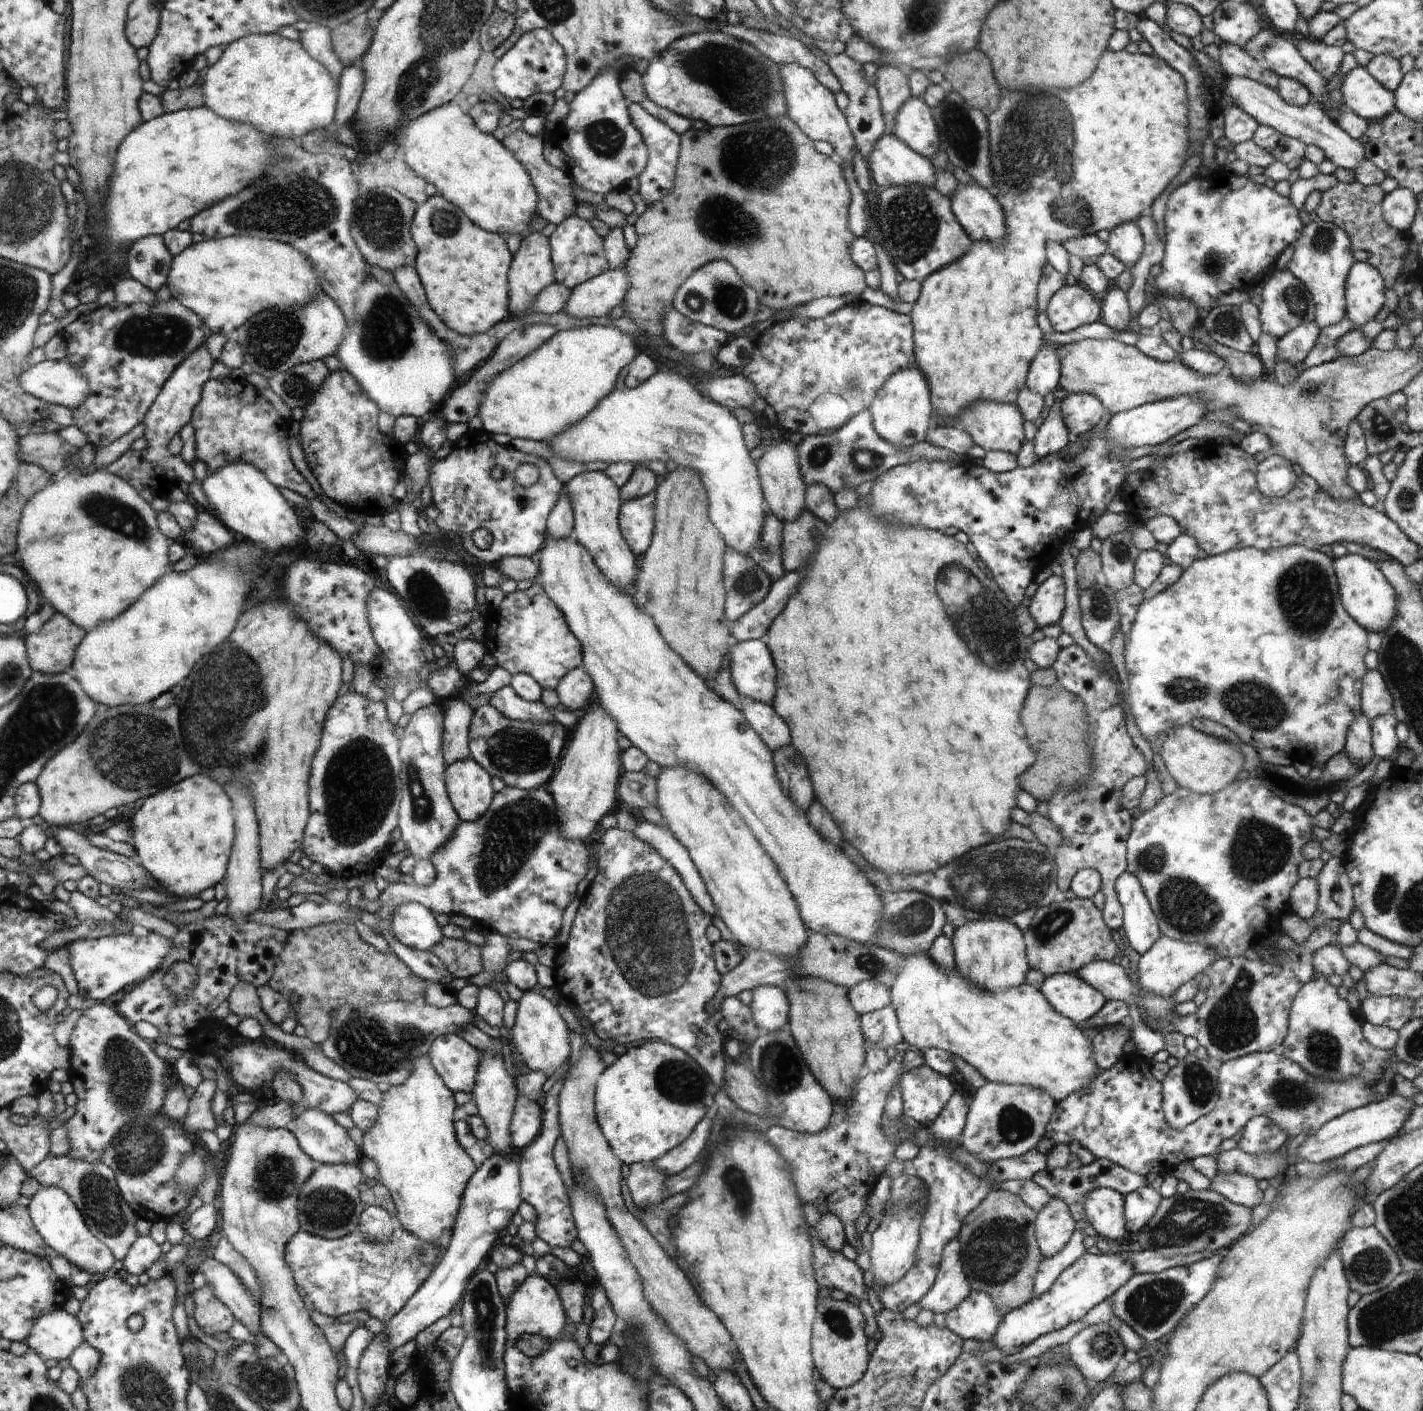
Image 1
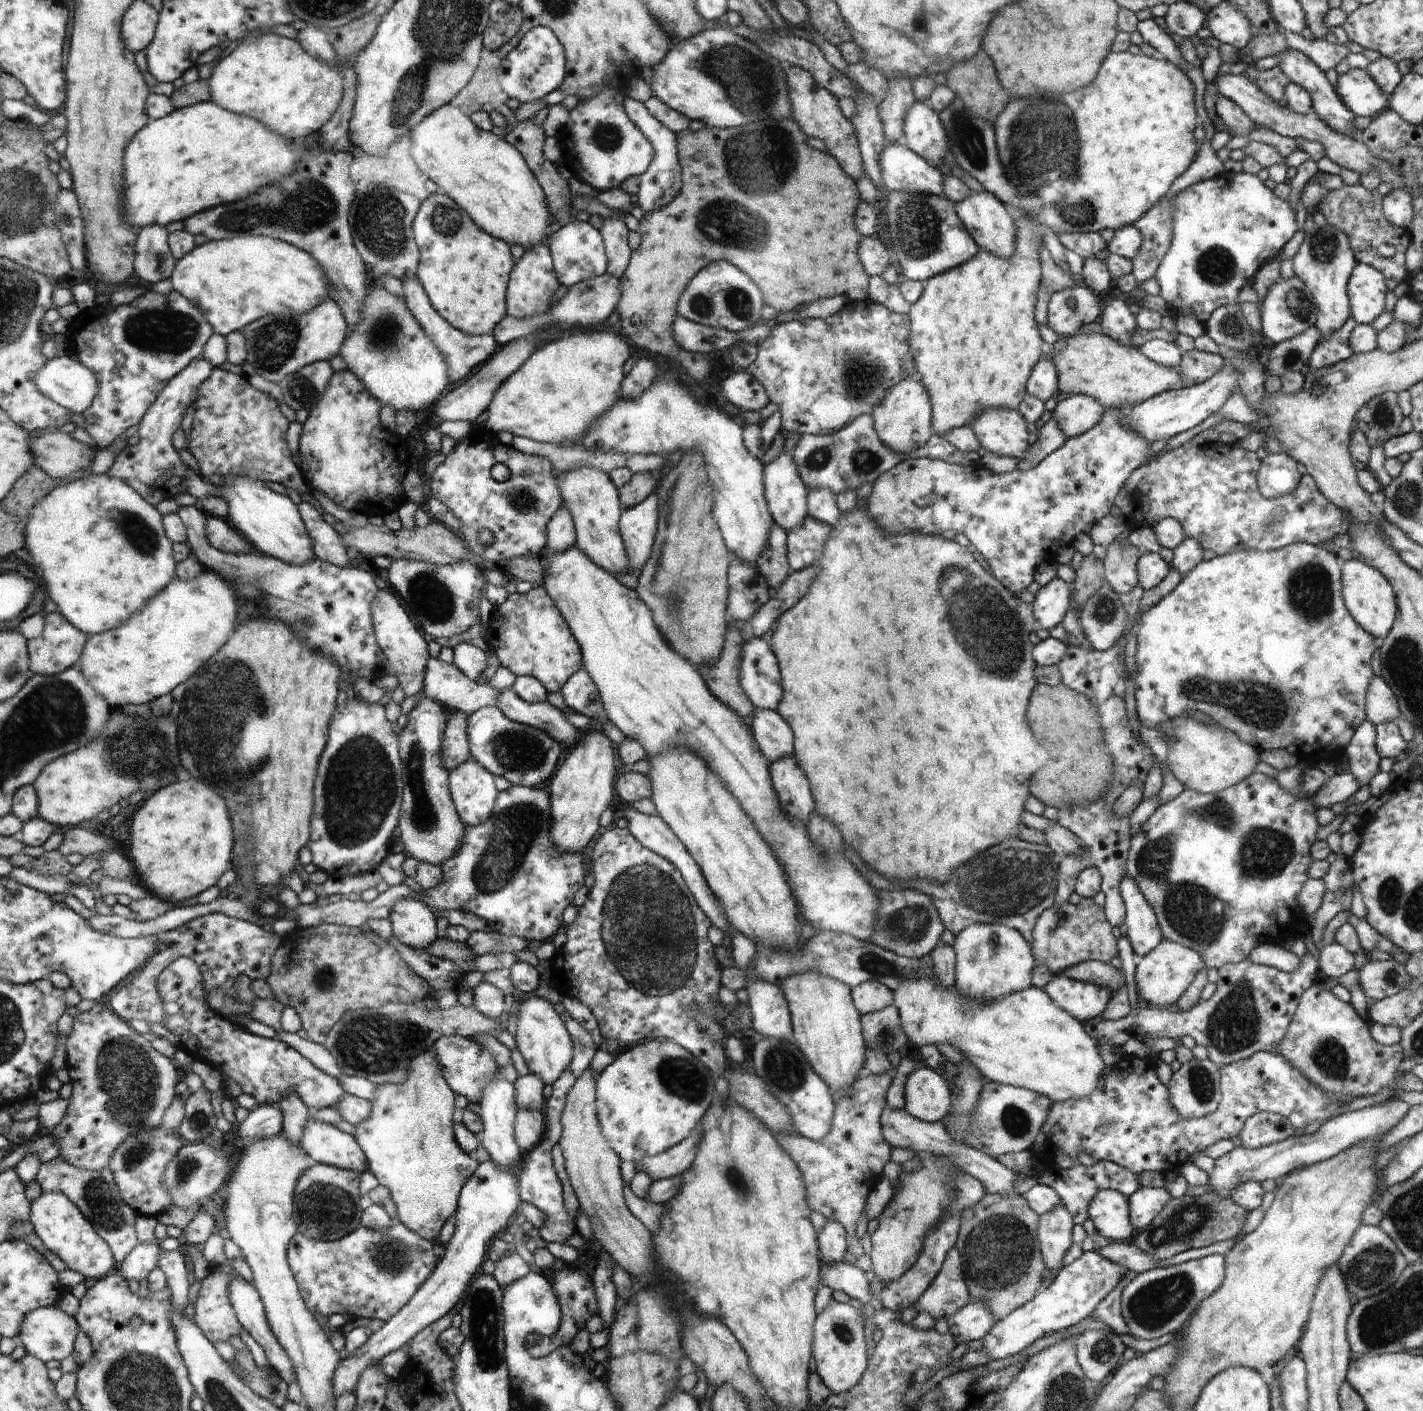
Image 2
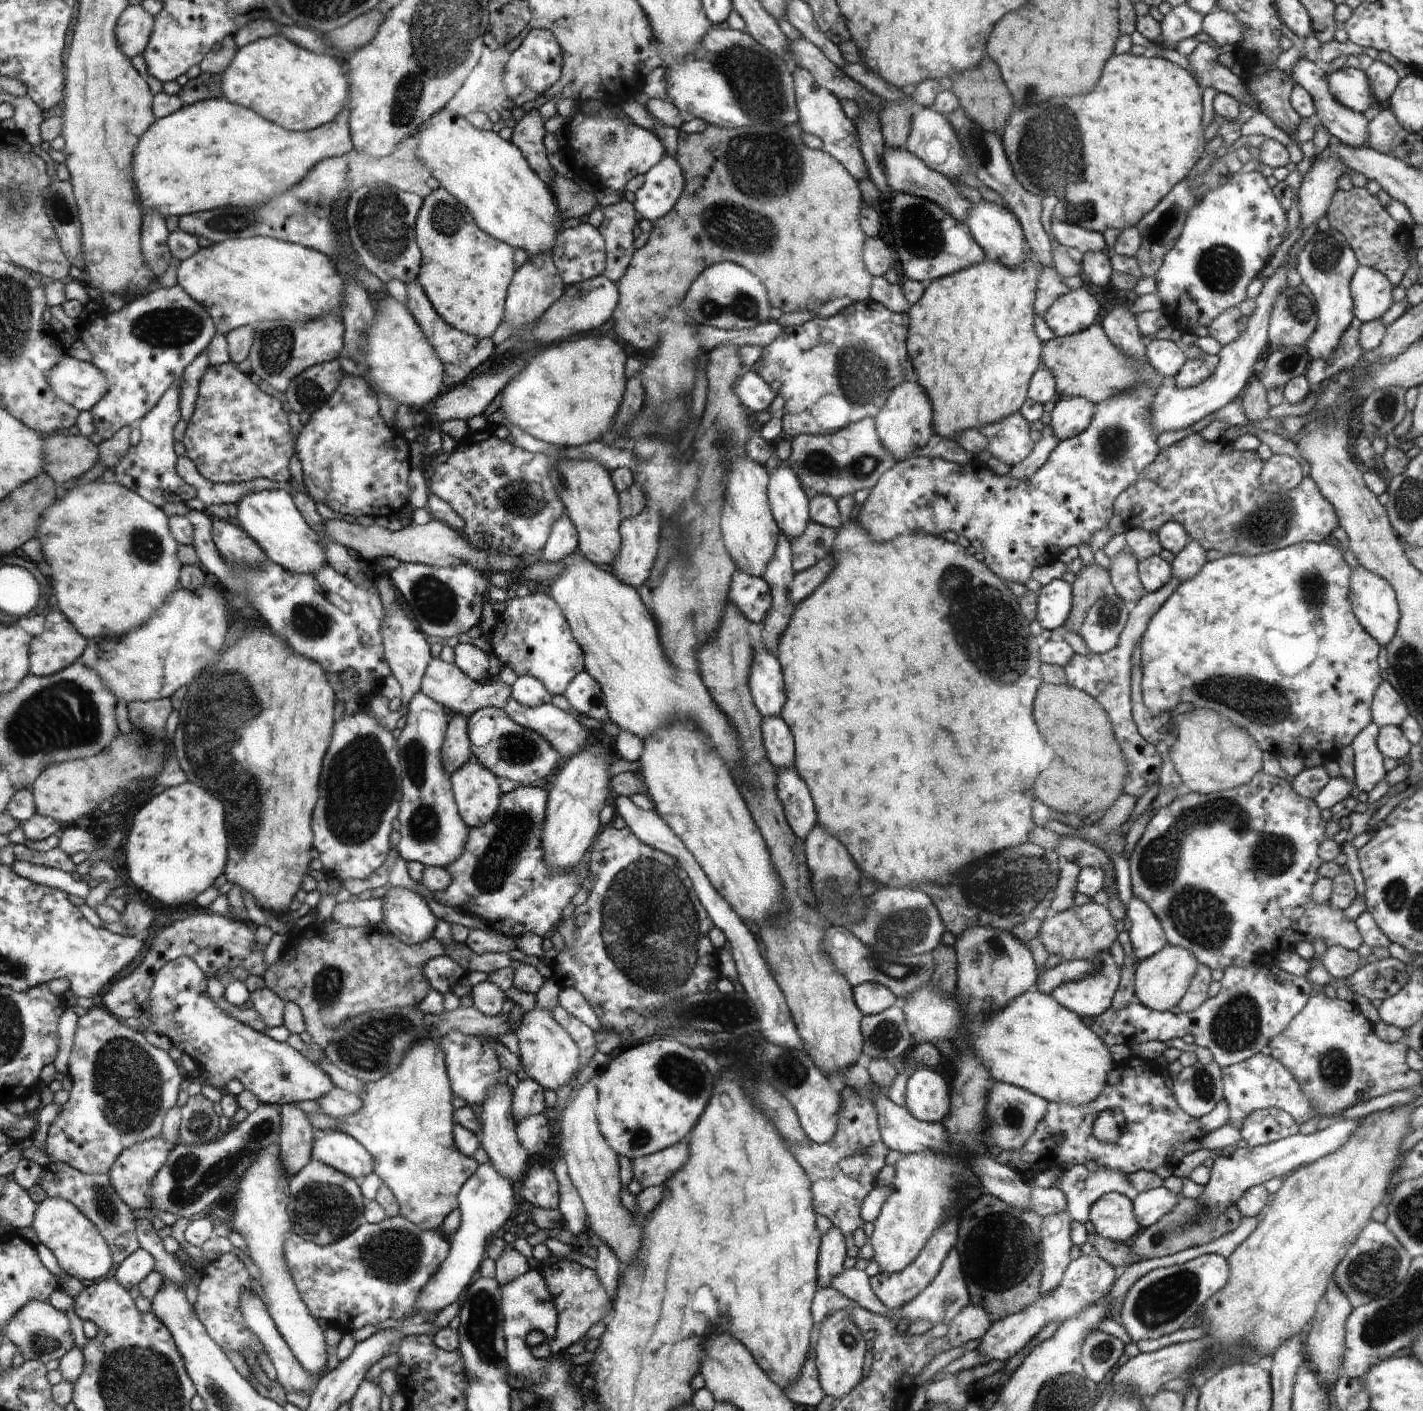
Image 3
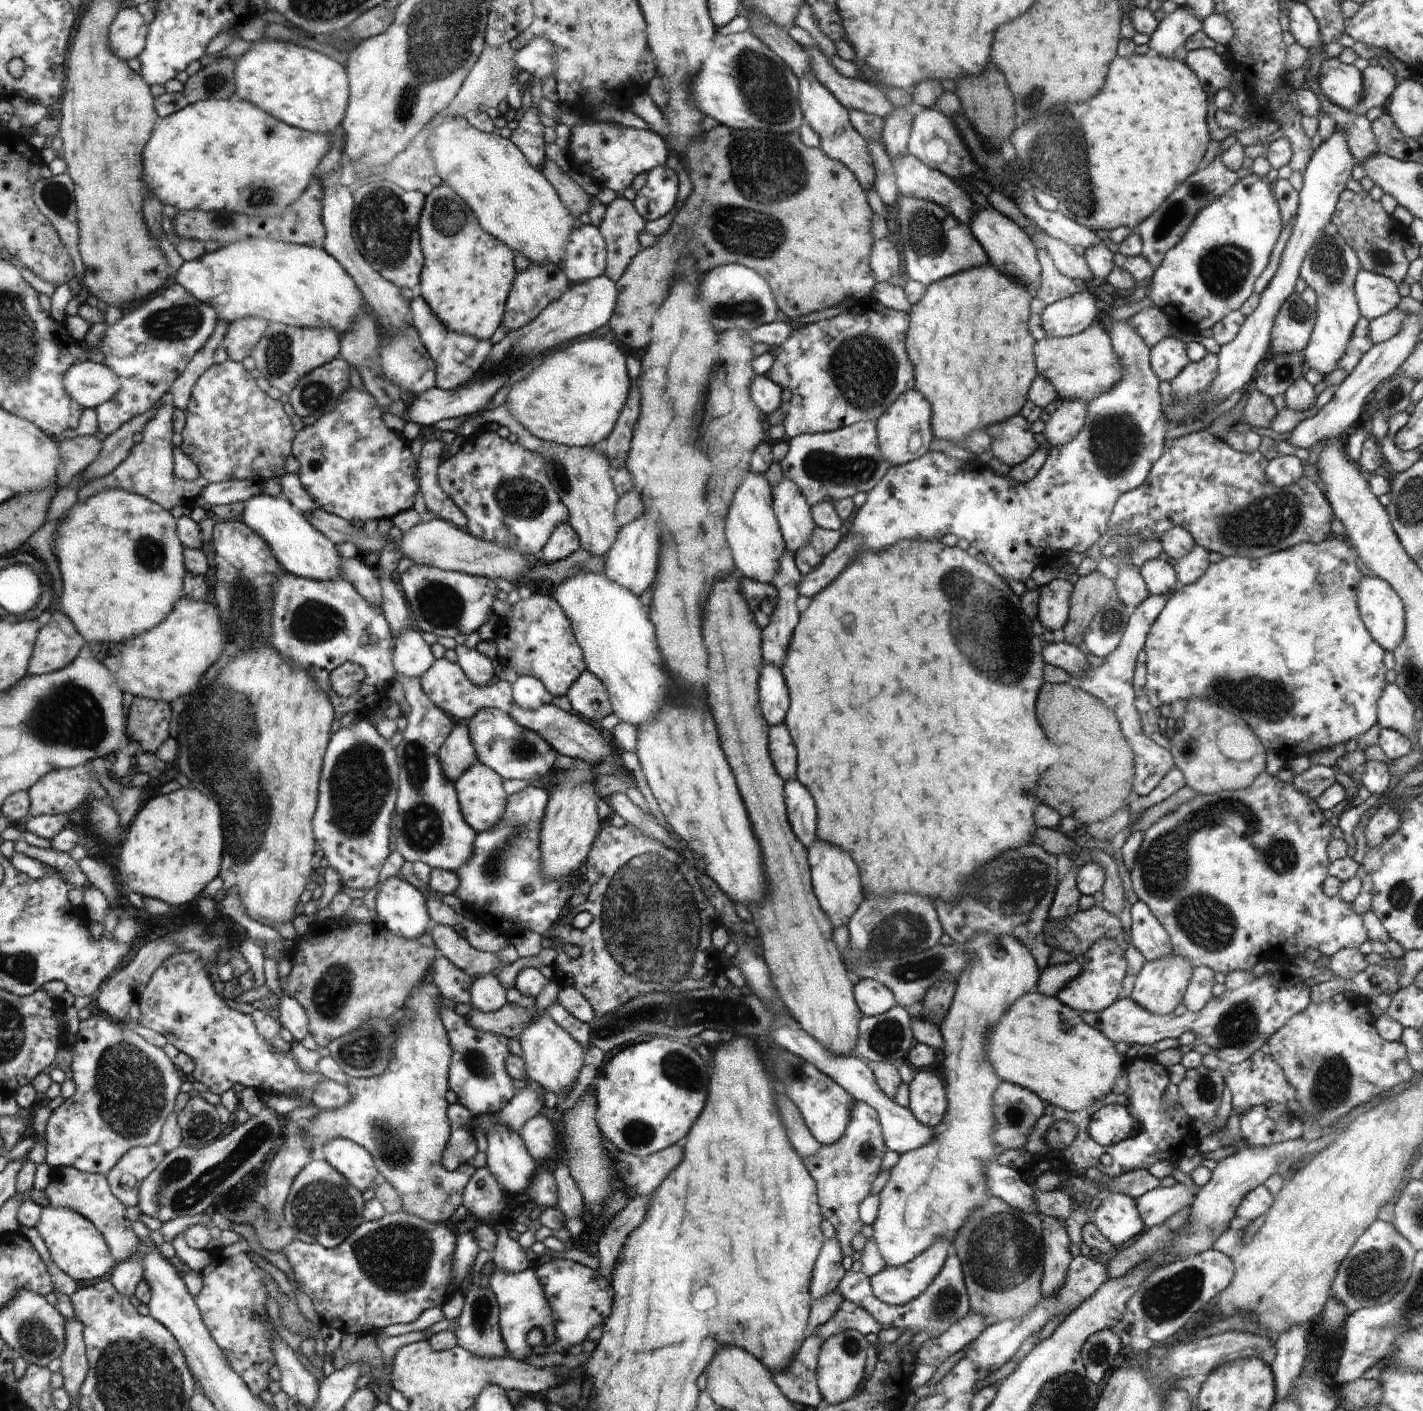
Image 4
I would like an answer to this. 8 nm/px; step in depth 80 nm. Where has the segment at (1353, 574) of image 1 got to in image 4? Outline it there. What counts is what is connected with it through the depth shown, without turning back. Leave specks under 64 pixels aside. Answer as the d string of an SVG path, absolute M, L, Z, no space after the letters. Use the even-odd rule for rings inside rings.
M1364 576L1358 586L1358 606L1365 627L1372 638L1388 652L1393 652L1405 637L1405 608L1400 595L1385 580Z

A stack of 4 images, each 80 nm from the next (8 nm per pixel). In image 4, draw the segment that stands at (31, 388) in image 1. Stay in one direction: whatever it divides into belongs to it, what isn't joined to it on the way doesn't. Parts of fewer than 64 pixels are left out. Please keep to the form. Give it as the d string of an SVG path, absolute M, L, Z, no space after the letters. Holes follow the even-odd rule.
M84 361L66 373L70 394L86 408L97 409L114 400L123 384L118 373L106 363Z

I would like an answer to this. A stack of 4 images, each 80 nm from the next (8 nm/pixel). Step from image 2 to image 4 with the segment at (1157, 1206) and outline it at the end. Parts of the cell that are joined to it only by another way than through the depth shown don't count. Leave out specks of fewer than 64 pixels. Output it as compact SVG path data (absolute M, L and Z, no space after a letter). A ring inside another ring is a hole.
M1177 1182L1171 1187L1152 1189L1139 1196L1135 1203L1142 1222L1151 1229L1166 1222L1180 1209L1190 1206L1196 1194L1183 1183Z

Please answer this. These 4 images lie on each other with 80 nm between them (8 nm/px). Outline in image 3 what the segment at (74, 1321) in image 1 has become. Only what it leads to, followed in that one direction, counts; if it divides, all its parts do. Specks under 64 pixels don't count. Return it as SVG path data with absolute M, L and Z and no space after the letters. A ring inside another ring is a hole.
M31 1300L18 1312L17 1317L10 1321L3 1330L7 1340L18 1346L18 1351L26 1360L62 1360L75 1344L73 1324L66 1311L54 1308L50 1302Z

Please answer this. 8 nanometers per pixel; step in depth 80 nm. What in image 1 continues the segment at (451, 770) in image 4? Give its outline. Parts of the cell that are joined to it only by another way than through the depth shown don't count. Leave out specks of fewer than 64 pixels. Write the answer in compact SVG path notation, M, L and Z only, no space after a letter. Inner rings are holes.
M450 698L444 704L444 758L449 766L458 760L471 758L469 752L472 708L466 700Z

